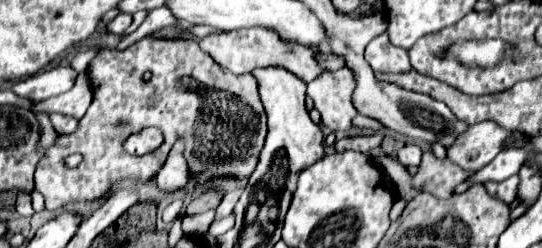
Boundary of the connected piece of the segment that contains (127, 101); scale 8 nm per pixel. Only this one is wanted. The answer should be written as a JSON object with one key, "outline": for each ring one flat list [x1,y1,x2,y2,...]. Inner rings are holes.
{"outline":[[145,36,125,50,101,50,91,60,87,78,93,88,93,102,79,122,77,132,59,136,35,170,35,190,43,194,47,210,59,210,71,200,93,202,121,178,149,182,161,170,177,136,193,134,199,126,197,120,203,120,203,116,219,116,217,112,219,106,225,104,225,96,237,100,241,106,249,106,251,112,265,112,257,94,257,82,251,74,235,76,219,68,219,64,199,48,197,40,187,38,167,40],[145,70,153,74,149,82,141,80],[145,126,157,126,165,142,141,158,129,156,123,150,123,142],[71,154,83,154,83,162,75,168,65,164,65,158]]}

